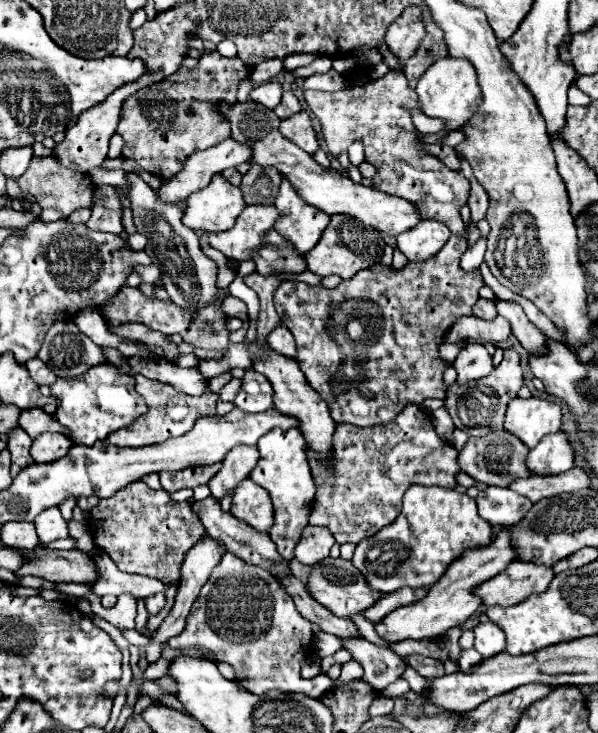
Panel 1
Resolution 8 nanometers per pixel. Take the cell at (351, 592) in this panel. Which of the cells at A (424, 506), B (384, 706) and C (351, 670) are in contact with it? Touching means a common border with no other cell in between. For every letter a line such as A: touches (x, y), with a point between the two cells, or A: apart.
A: touches (365, 578)
B: apart
C: apart

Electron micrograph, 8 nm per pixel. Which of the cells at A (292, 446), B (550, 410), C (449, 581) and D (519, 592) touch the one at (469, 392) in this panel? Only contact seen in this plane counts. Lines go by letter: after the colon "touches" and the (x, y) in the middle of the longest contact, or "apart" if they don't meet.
A: apart
B: touches (505, 411)
C: apart
D: apart

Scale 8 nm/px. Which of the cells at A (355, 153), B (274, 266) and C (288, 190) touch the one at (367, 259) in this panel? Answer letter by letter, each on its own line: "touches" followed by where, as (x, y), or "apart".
A: apart
B: touches (306, 262)
C: touches (321, 235)

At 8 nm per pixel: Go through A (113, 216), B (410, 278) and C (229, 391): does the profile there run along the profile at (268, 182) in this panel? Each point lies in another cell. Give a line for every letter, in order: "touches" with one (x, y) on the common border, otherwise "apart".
A: apart
B: apart
C: apart

